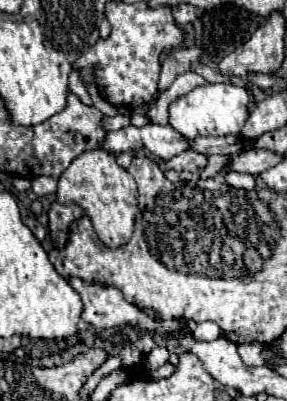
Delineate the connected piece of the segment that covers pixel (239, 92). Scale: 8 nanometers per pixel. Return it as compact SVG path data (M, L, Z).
M210 83L206 87L196 87L186 97L176 99L170 105L170 125L186 139L196 139L200 135L234 135L240 137L242 125L250 115L250 95L244 87L232 83Z

